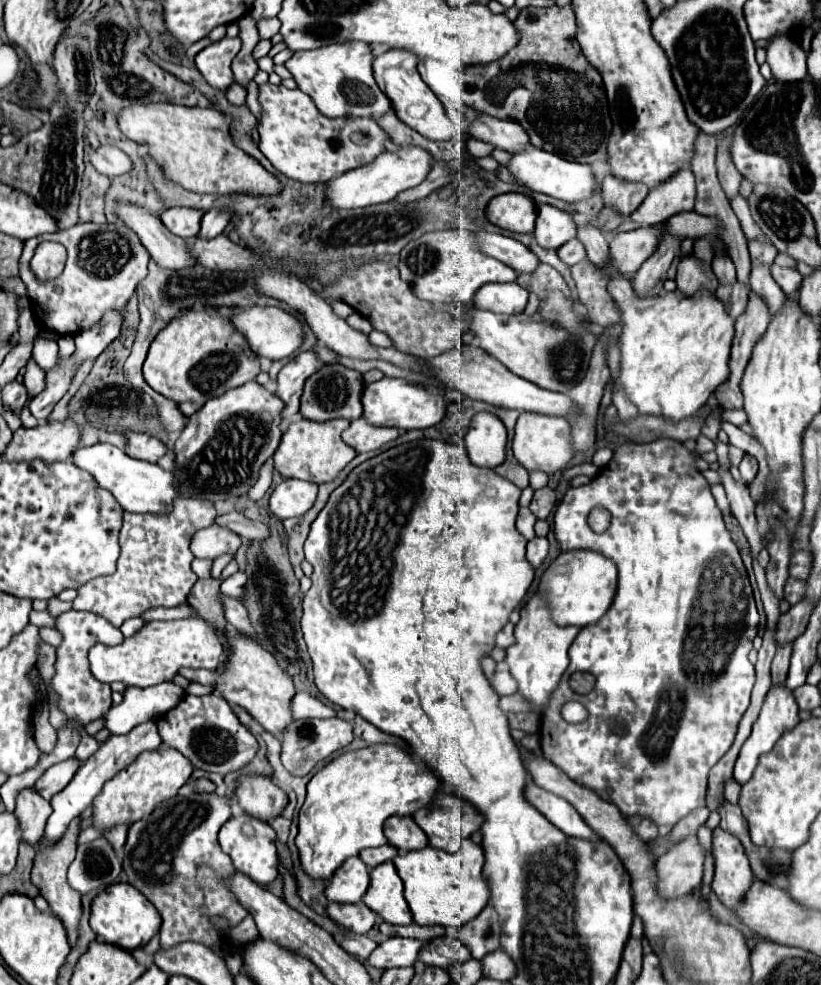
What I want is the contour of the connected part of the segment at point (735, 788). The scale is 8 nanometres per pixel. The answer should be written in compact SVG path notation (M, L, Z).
M727 780L725 782L725 800L731 804L739 804L739 794L741 794L741 786L735 780Z

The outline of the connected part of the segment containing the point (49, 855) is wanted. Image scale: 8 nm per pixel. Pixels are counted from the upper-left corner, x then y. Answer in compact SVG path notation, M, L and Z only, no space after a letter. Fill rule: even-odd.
M75 818L69 826L69 830L65 832L65 838L61 838L55 848L51 848L49 852L39 852L41 846L37 846L37 858L35 858L35 866L31 872L31 882L39 888L39 894L49 902L49 910L61 918L65 930L67 930L67 938L71 948L77 946L77 932L79 932L79 918L81 918L81 894L77 894L69 884L67 884L67 868L75 858L75 840L79 834L79 818Z

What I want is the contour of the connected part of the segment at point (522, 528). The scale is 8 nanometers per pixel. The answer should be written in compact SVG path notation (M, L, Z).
M521 508L521 510L519 510L519 516L517 516L517 530L519 530L527 540L535 538L535 530L533 530L535 520L537 520L537 518L533 516L533 512L531 512L529 508Z

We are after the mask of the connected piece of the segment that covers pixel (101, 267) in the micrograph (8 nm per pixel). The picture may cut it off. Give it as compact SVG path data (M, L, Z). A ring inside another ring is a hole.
M77 224L69 230L41 234L25 242L19 268L21 279L27 287L27 296L31 300L35 320L41 330L53 332L57 336L75 336L83 330L93 328L99 320L115 310L125 316L125 306L135 294L137 284L147 276L149 254L135 234L123 224ZM51 240L67 248L67 264L59 278L41 284L33 273L29 272L29 260L39 242Z

